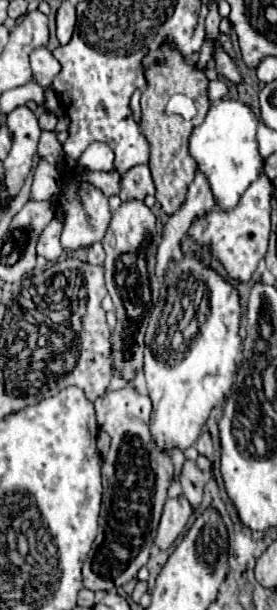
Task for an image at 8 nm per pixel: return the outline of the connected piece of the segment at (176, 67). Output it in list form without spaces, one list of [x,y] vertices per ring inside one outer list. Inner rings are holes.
[[[161,46],[157,52],[149,52],[149,56],[145,56],[143,60],[145,66],[145,78],[147,78],[147,90],[141,96],[141,132],[149,142],[151,148],[151,158],[149,158],[149,170],[155,182],[155,198],[161,204],[165,214],[175,214],[187,196],[187,188],[193,182],[193,176],[197,172],[197,162],[189,156],[187,152],[187,140],[189,140],[189,132],[201,124],[201,120],[205,118],[205,112],[209,110],[211,102],[207,98],[207,76],[205,72],[197,70],[195,66],[187,64],[187,60],[171,46]],[[173,94],[185,94],[189,96],[195,106],[197,106],[197,116],[193,120],[183,120],[179,116],[167,116],[165,106],[167,100]]]

